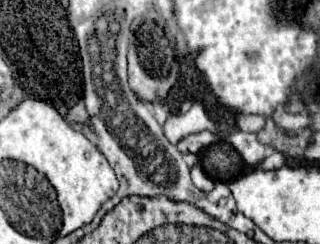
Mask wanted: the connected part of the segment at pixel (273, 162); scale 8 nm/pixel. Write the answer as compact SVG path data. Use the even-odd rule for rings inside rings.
M274 152L272 156L264 158L264 160L258 164L258 168L260 168L260 170L276 170L276 168L280 168L280 166L284 166L284 164L286 164L286 156L284 156L282 152Z

